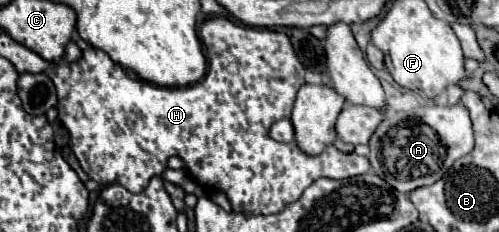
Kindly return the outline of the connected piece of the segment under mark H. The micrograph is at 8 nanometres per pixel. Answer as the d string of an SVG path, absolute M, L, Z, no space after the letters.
M215 16L203 22L199 34L207 50L209 70L201 82L187 88L157 88L151 82L129 78L117 62L93 46L83 50L77 62L57 62L51 66L47 76L57 88L59 120L69 130L71 150L91 180L105 186L121 184L131 192L143 192L153 176L161 176L167 160L179 156L203 188L225 192L233 212L253 216L279 214L287 204L297 202L303 190L319 178L343 180L369 172L369 160L355 152L343 154L335 146L327 146L323 154L309 156L299 146L283 144L269 136L271 124L291 114L295 94L305 84L305 68L297 60L285 32L249 28Z

